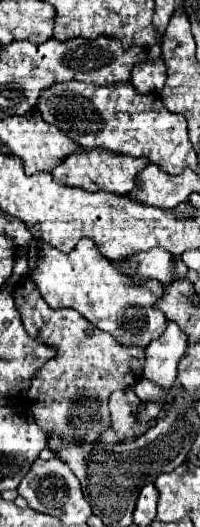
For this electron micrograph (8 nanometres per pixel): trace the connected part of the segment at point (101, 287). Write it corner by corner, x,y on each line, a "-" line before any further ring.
83,237
69,255
43,241
31,239
31,245
27,245
27,261
29,277
37,283
51,309
71,307
79,311
89,323
97,325
97,329
111,333
121,345
147,347
165,327
165,315
155,309
163,285
157,279
149,279
147,285
139,287
131,285
127,275
119,273
99,251
95,251
95,243
87,237

